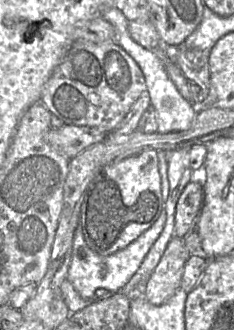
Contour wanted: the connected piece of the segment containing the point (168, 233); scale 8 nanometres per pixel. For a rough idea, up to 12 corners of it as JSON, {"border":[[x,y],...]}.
{"border":[[169,216],[162,233],[139,269],[119,293],[136,287],[145,297],[146,285],[174,237],[175,216]]}

